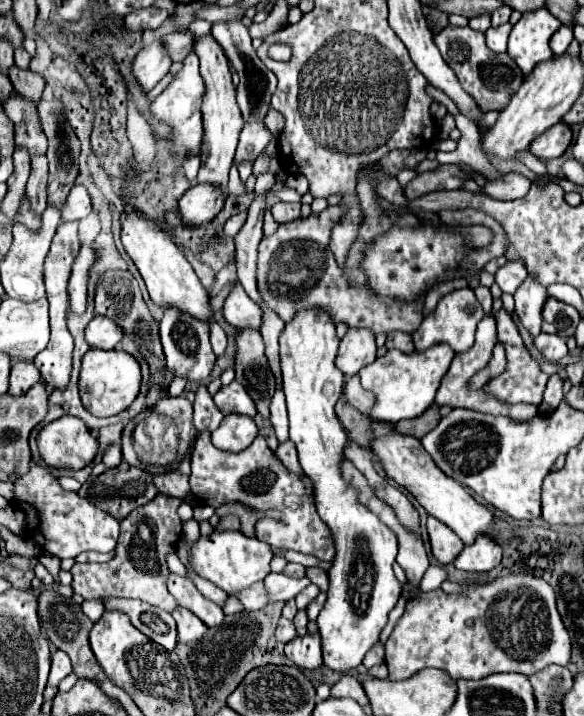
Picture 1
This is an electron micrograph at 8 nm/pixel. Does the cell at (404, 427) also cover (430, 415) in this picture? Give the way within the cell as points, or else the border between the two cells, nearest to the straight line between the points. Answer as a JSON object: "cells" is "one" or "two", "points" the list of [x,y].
{"cells":"one","points":[[417,422]]}

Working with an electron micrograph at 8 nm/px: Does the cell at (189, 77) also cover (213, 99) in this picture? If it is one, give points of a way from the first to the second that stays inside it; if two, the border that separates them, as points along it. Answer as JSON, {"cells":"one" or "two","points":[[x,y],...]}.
{"cells":"two","points":[[194,52],[199,58],[200,74],[205,82],[205,92],[202,104],[200,104],[204,131],[200,154]]}

